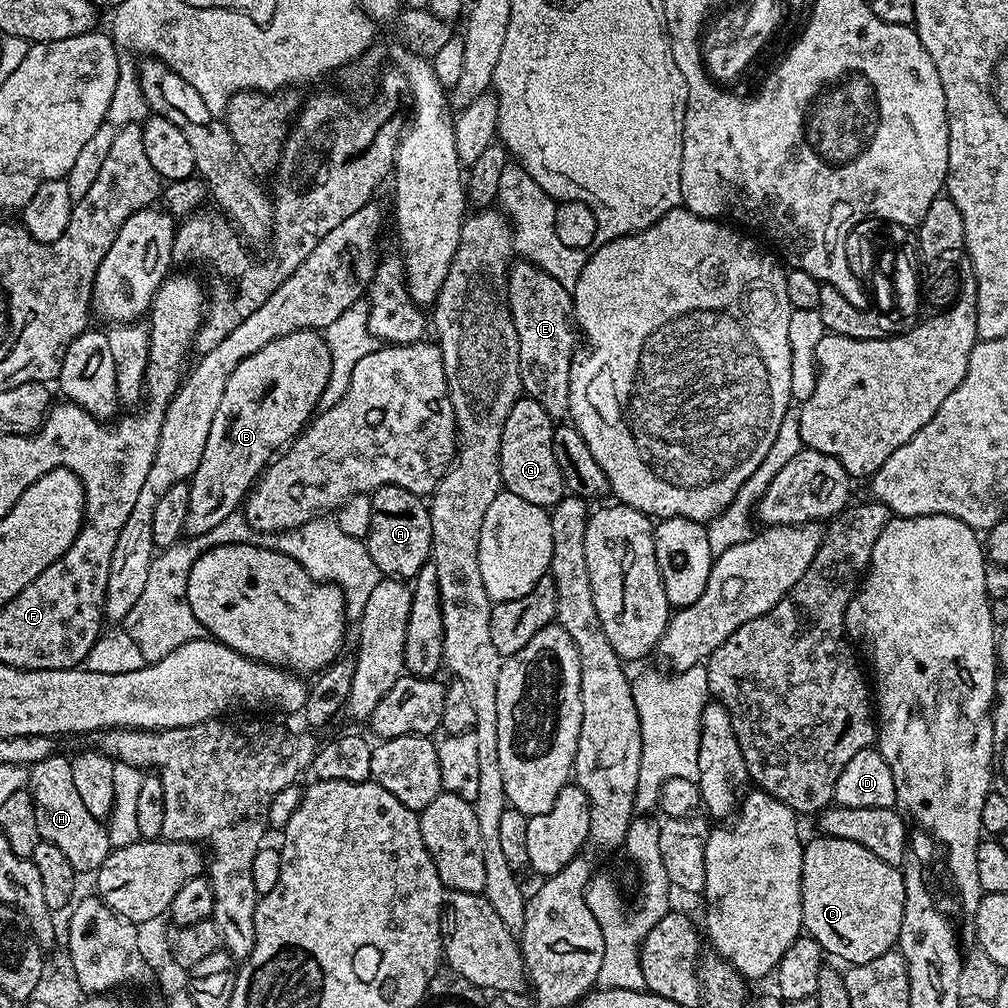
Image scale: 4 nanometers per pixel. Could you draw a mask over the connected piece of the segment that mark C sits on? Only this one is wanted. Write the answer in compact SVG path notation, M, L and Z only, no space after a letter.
M816 834L812 841L805 843L802 858L803 931L813 936L829 957L837 956L848 966L870 962L878 954L893 951L900 939L902 914L906 910L905 873L900 871L897 865L882 862L866 846L858 846L858 842Z

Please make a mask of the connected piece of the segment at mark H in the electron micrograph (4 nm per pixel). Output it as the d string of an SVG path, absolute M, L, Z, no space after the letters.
M53 754L42 762L31 765L28 773L28 788L32 793L32 800L36 804L38 818L38 834L41 840L50 842L66 854L70 866L74 866L77 874L95 874L106 862L113 846L108 837L105 821L94 818L74 786L71 759L66 755Z

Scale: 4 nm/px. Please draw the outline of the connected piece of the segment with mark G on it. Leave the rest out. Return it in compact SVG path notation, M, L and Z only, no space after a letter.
M526 394L514 402L510 414L506 414L506 426L502 426L500 443L500 482L503 491L516 494L523 501L532 502L538 507L551 510L566 495L562 470L558 470L558 458L554 458L554 434L556 428L550 414L542 410L537 400L531 400Z

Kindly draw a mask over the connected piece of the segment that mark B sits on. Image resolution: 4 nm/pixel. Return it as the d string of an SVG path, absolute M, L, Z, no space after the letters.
M316 330L286 334L262 346L258 354L250 354L250 358L242 358L242 362L238 362L234 374L230 374L230 382L226 382L218 414L214 414L214 423L210 425L210 438L206 438L202 462L198 462L198 470L188 484L190 510L186 510L185 537L205 536L207 532L214 530L214 526L218 526L218 522L226 522L226 518L237 515L238 509L245 503L246 497L274 454L299 436L321 407L322 392L326 388L330 372L330 350L327 349L325 337Z

